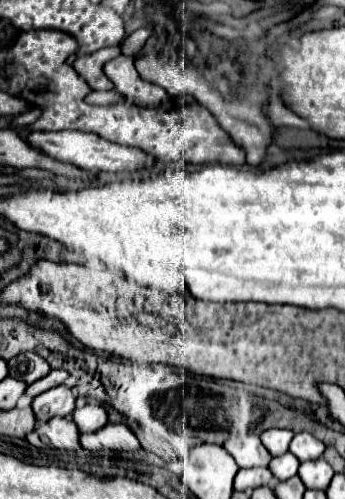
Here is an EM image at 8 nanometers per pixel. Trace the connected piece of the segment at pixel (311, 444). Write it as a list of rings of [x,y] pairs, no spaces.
[[[299,432],[289,444],[289,452],[293,452],[301,462],[305,460],[317,460],[325,452],[325,444],[317,438],[313,438],[309,432]]]

